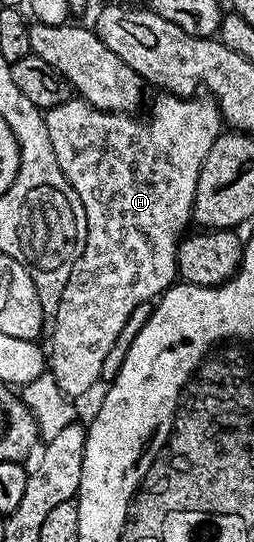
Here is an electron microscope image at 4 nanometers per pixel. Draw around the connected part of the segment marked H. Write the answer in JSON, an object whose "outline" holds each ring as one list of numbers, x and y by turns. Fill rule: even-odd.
{"outline":[[166,92,157,96,161,97,154,99,150,117,108,113,80,99,65,101,45,113,59,167,75,195,79,195,87,215,85,246,71,271,71,279,67,279,67,287,63,287,59,311,51,321,53,346,47,349,48,372,70,399,78,399,101,381,103,359,107,359,111,343,119,339,119,331,123,331,131,311,139,303,160,298,178,280,177,247,186,232,185,224,188,226,191,221,199,171,207,151,223,132,220,108,208,96,174,97]]}

